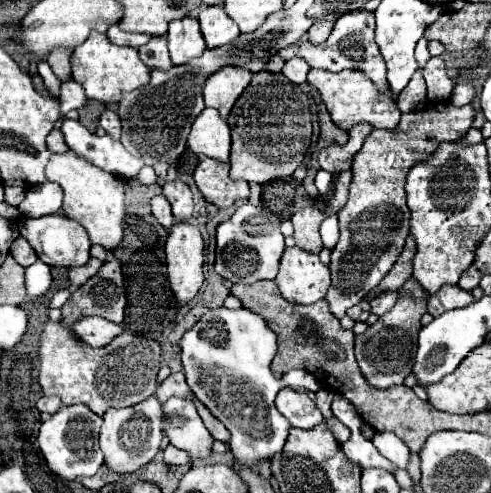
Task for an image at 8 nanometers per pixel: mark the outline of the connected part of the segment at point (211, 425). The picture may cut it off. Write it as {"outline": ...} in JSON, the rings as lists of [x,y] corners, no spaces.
{"outline":[[[195,399],[195,405],[197,405],[197,411],[199,411],[199,415],[201,415],[201,419],[203,419],[203,423],[207,425],[207,429],[211,431],[211,435],[217,439],[217,441],[223,441],[223,443],[227,443],[229,439],[231,439],[231,435],[227,433],[227,427],[219,421],[219,419],[215,419],[215,417],[211,417],[211,413],[209,413],[209,409],[201,403],[201,401],[197,401]]]}

